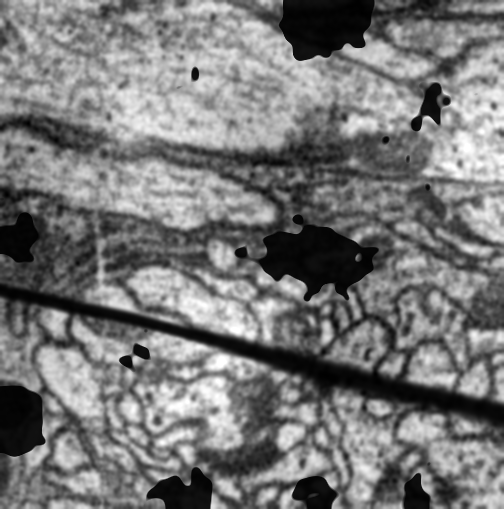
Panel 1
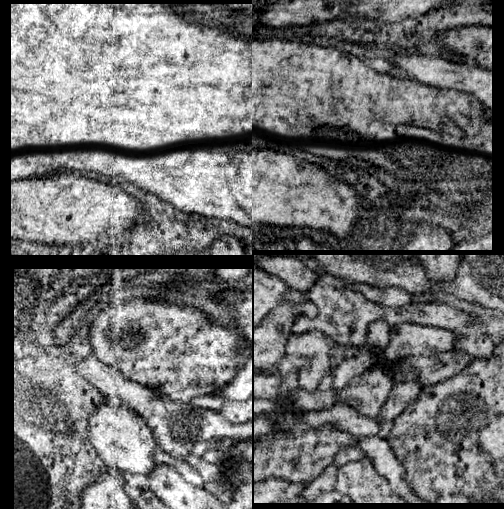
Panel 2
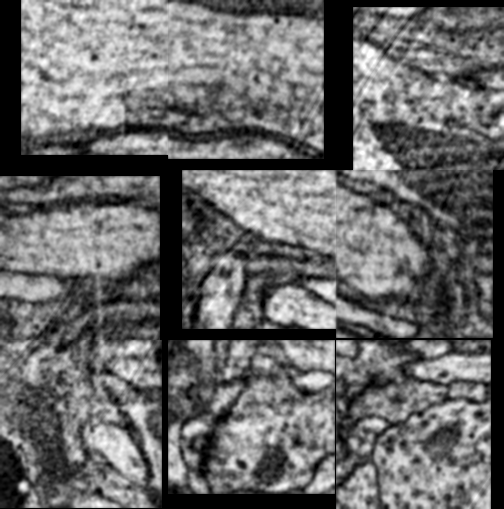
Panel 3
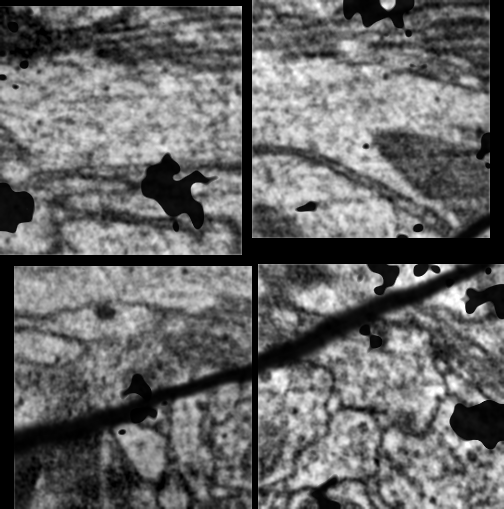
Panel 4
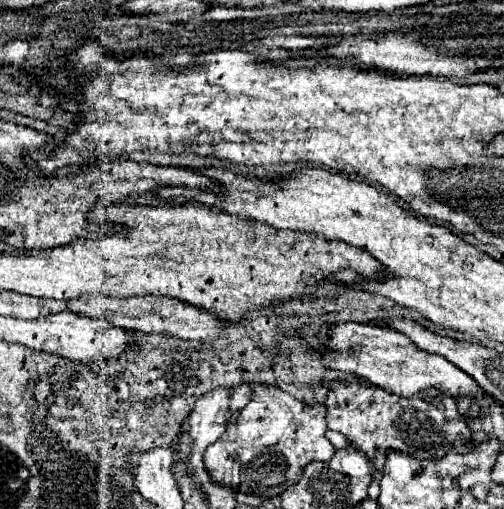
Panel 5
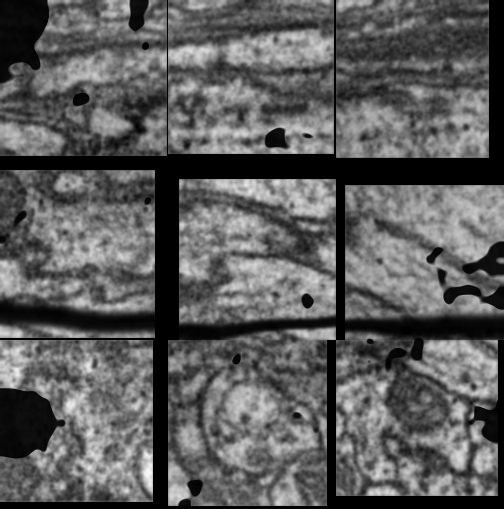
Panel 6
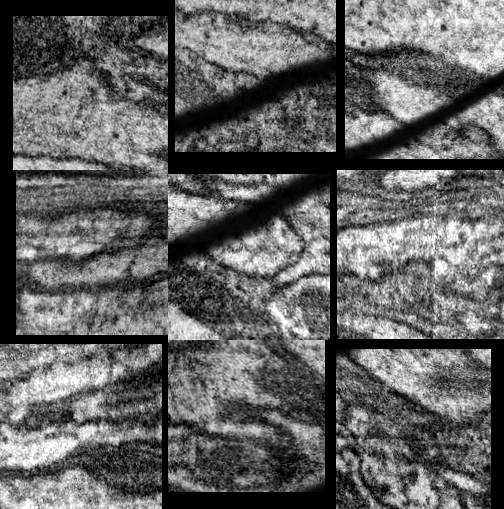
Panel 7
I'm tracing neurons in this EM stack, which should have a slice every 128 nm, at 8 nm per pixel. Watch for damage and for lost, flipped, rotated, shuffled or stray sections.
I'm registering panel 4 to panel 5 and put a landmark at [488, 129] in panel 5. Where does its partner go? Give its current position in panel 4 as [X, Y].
[483, 124]

